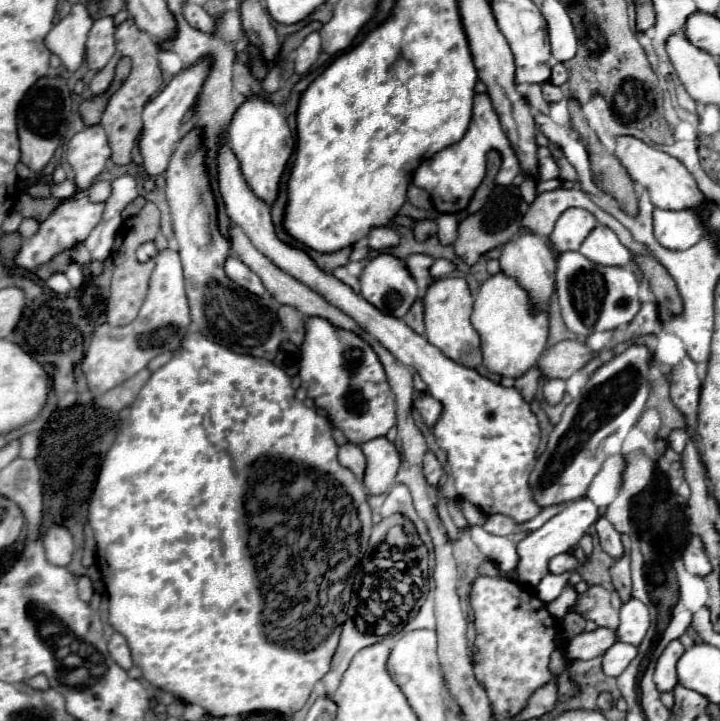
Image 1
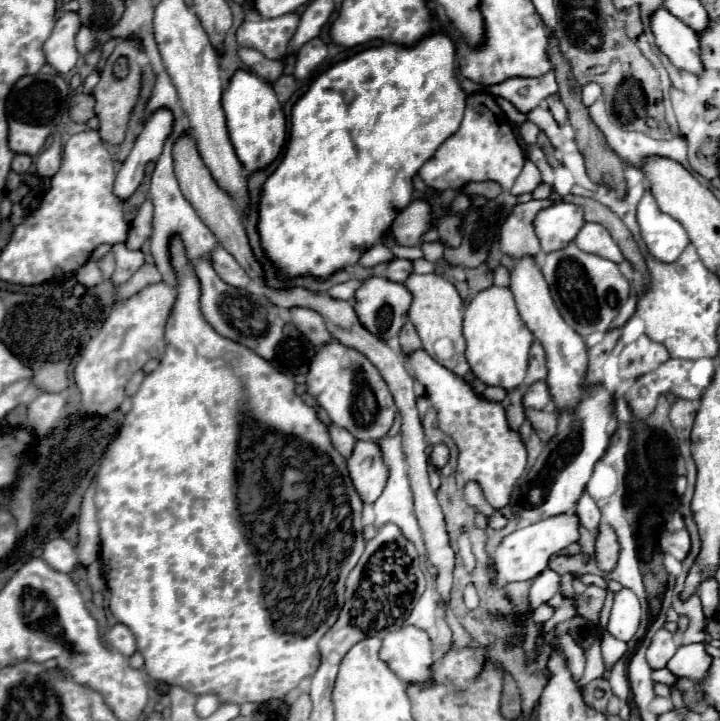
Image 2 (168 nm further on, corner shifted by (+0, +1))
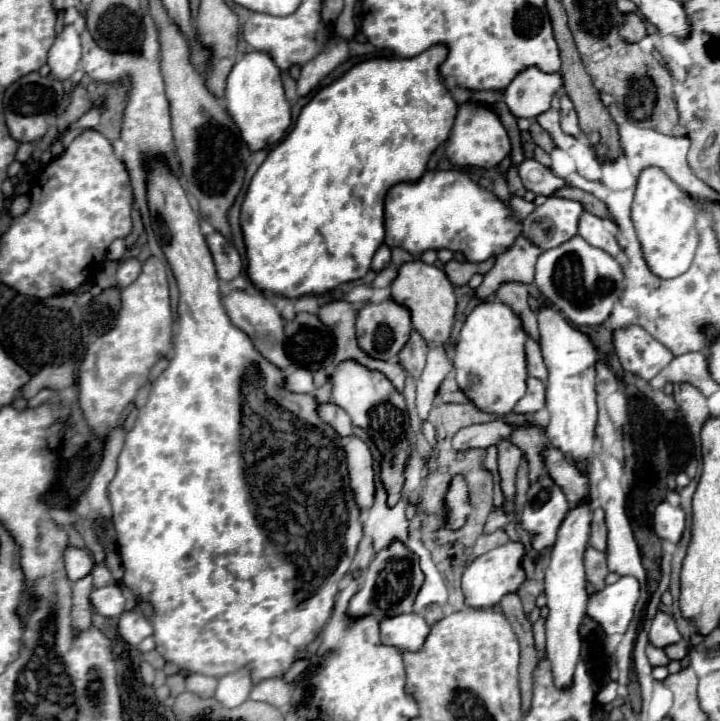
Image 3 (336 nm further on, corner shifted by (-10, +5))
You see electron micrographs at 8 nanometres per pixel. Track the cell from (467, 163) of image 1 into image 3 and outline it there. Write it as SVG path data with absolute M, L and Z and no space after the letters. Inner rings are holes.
M472 100L462 104L458 110L454 128L450 132L450 138L448 138L444 158L454 168L464 168L464 166L494 168L510 154L512 154L512 142L510 142L506 126L502 124L500 116L496 114L496 110L492 110L488 104L480 104L480 102L472 102Z

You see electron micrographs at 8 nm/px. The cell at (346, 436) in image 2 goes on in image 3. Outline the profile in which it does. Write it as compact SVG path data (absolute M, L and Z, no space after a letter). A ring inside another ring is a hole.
M320 404L320 406L318 406L318 414L320 414L320 418L322 418L326 424L330 424L340 436L352 436L354 426L352 426L348 414L346 414L342 408L338 408L336 404Z

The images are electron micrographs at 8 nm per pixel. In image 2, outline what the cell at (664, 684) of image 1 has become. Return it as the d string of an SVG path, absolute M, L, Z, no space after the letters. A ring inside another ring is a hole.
M660 628L650 638L650 644L646 648L646 660L652 668L664 668L668 658L672 658L676 650L678 650L678 644L674 642L674 634L668 632L666 628Z

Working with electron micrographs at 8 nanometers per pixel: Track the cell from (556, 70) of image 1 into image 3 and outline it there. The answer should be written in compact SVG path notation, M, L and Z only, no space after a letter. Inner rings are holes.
M538 68L524 70L504 90L504 102L516 118L536 118L552 106L552 100L564 88L558 72L546 74Z

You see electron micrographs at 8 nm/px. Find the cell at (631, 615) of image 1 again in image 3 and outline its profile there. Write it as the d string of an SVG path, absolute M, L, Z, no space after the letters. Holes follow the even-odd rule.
M622 576L616 584L610 584L602 592L594 592L590 596L586 614L594 618L606 634L624 634L634 618L638 598L638 580Z

